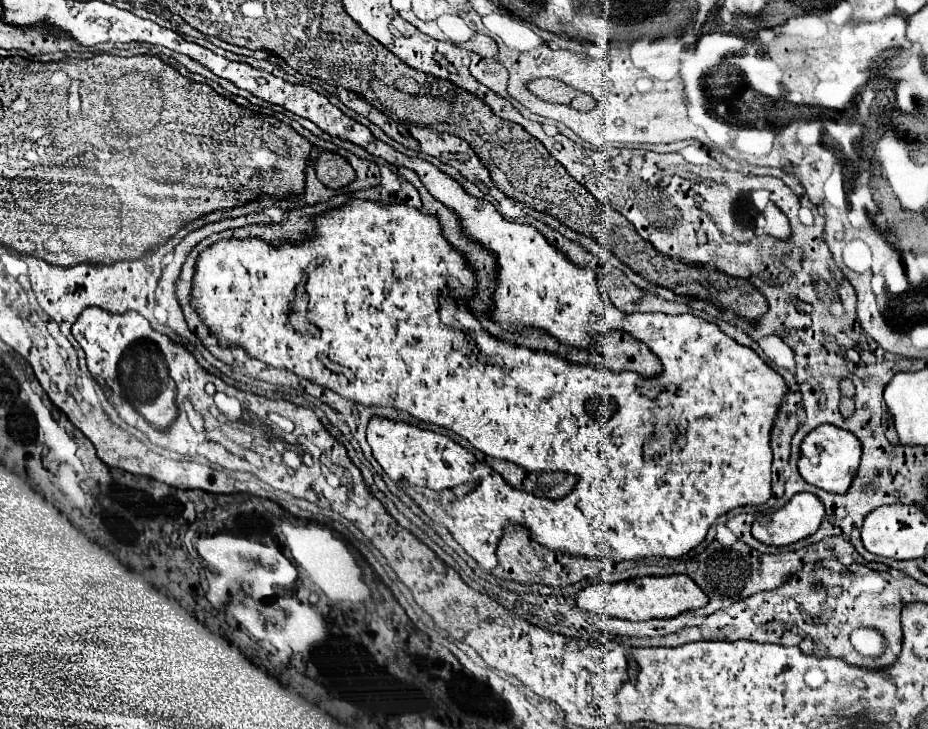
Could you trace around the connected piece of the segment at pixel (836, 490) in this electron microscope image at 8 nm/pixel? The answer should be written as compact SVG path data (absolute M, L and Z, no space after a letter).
M821 424L815 430L811 430L801 442L801 456L799 456L797 468L799 468L799 474L809 484L833 494L845 494L855 478L859 460L861 460L861 444L851 432L845 432L831 424Z

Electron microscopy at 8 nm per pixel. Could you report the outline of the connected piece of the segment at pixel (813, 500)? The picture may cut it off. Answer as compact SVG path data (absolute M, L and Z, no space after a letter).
M795 494L783 508L773 514L757 516L751 534L771 546L789 546L817 532L823 506L815 494Z

